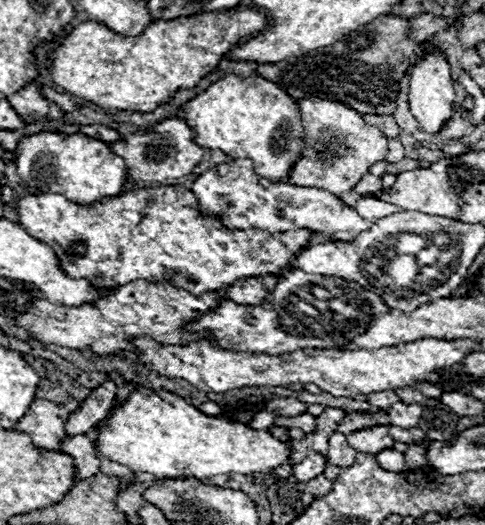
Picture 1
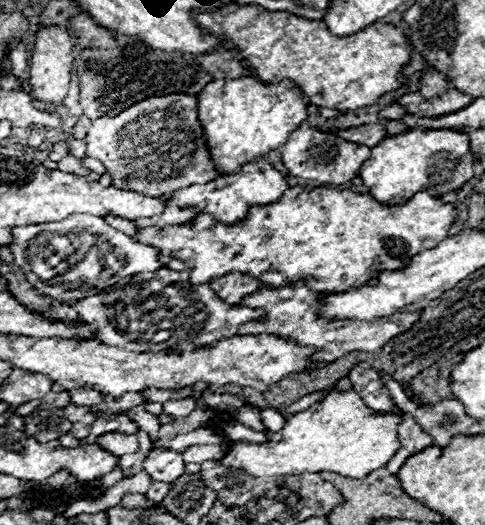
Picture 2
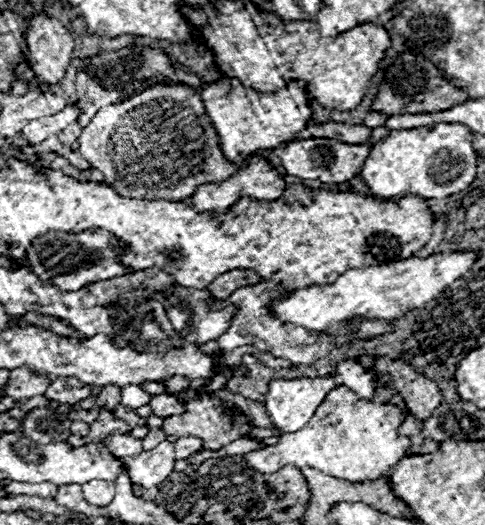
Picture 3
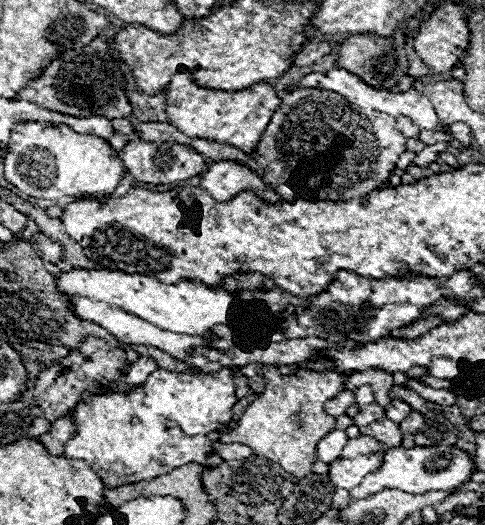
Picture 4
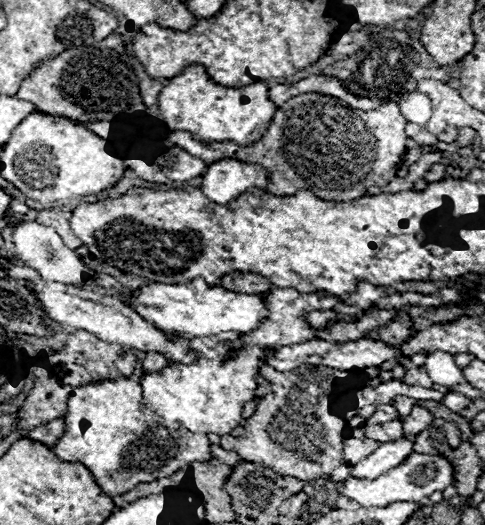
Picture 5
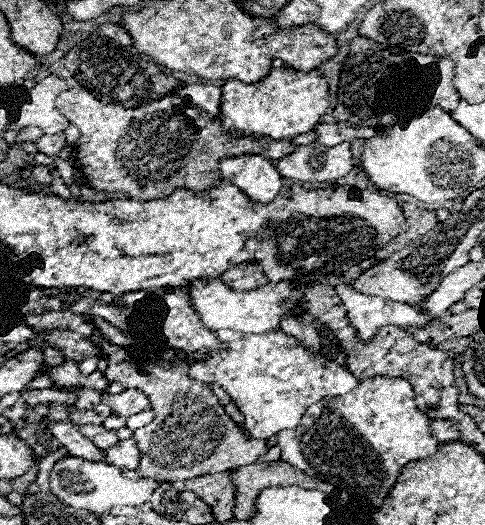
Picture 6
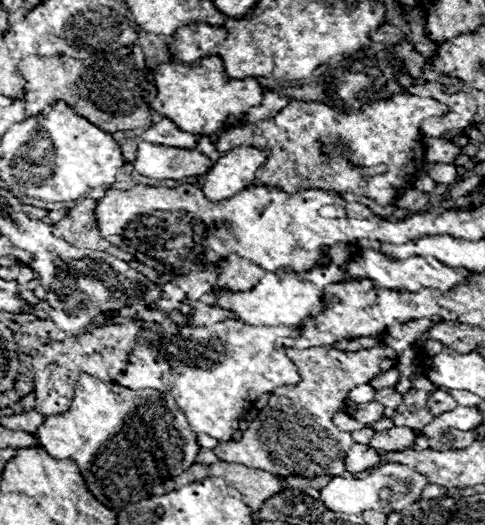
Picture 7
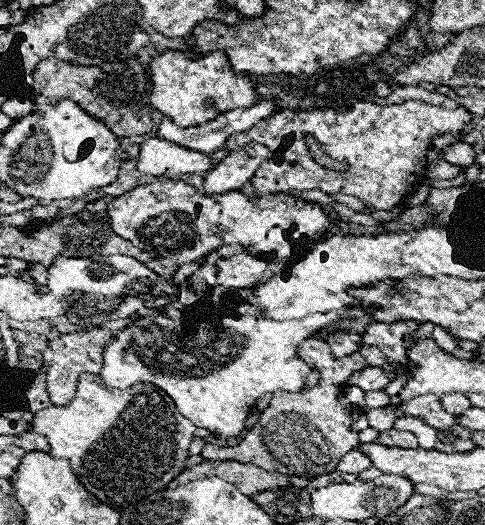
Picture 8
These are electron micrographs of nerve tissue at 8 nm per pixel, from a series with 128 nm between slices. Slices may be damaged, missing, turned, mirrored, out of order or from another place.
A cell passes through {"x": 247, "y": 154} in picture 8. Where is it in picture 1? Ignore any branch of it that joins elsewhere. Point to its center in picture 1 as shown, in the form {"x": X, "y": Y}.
{"x": 231, "y": 191}

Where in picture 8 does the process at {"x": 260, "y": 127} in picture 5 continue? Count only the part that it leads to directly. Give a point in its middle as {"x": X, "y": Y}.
{"x": 191, "y": 90}

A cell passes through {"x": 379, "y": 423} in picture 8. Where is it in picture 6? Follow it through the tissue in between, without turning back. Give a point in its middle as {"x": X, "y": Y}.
{"x": 125, "y": 405}

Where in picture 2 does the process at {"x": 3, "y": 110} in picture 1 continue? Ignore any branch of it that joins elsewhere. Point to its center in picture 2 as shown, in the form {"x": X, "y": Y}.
{"x": 478, "y": 115}

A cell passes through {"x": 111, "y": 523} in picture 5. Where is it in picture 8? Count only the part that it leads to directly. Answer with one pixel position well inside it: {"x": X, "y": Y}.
{"x": 211, "y": 523}

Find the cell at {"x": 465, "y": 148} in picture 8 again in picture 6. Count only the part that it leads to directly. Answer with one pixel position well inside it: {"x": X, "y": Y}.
{"x": 49, "y": 145}

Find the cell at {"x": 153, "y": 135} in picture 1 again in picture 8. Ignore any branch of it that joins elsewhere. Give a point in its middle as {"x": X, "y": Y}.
{"x": 158, "y": 157}

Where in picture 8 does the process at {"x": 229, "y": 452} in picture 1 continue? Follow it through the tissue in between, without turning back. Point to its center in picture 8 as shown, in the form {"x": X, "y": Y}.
{"x": 123, "y": 444}

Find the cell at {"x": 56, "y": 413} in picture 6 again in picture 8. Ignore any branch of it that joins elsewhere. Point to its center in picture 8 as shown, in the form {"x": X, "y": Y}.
{"x": 451, "y": 402}

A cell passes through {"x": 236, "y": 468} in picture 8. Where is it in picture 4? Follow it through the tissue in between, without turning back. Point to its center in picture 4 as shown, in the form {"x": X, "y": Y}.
{"x": 185, "y": 483}

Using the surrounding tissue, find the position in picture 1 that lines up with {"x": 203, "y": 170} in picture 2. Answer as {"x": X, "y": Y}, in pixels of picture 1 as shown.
{"x": 281, "y": 170}

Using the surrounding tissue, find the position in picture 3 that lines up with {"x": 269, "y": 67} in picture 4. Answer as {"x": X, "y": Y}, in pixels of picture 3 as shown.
{"x": 215, "y": 67}

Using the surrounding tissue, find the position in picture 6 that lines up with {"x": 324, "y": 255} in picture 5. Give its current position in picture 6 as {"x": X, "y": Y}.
{"x": 160, "y": 255}

